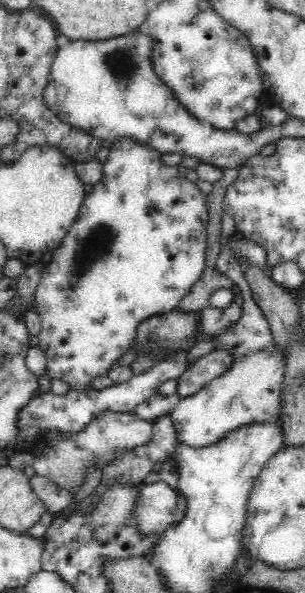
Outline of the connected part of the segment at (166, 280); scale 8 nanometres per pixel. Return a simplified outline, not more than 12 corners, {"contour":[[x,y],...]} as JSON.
{"contour":[[115,140],[34,294],[71,390],[206,268],[206,195]]}

